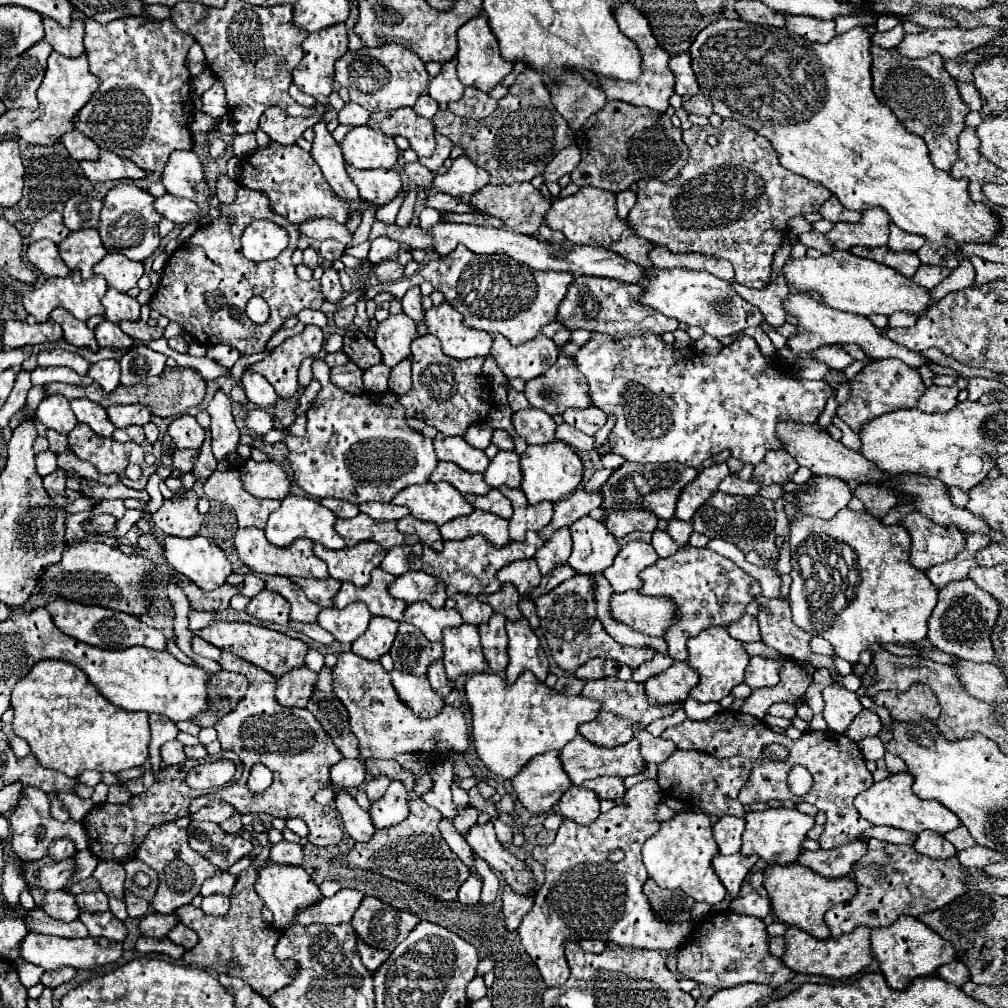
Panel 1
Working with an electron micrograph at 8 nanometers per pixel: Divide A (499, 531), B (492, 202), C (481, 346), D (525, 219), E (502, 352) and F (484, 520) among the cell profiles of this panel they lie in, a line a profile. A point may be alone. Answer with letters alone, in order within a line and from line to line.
A F
B D
C
E

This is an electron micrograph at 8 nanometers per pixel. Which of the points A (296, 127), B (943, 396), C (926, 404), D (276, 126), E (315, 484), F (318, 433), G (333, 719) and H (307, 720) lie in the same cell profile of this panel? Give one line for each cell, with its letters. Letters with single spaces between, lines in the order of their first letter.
A D
B C
E F
G
H

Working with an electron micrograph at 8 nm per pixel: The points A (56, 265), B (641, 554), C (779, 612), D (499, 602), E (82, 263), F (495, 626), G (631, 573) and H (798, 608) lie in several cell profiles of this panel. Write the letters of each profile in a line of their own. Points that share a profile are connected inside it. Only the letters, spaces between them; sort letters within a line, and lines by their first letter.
A
B G
C
D
E
F
H

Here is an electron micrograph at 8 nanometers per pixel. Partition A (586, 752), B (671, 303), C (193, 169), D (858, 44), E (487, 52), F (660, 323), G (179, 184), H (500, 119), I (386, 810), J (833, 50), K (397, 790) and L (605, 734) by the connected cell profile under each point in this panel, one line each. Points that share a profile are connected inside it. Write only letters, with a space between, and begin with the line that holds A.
A
B
C G
D J
E
F
H
I K
L

